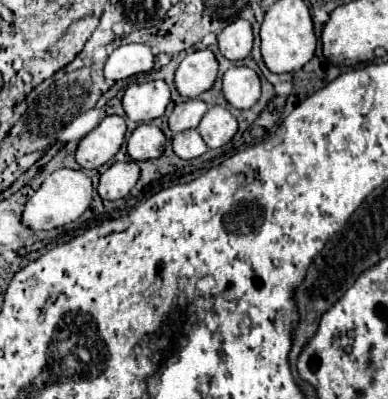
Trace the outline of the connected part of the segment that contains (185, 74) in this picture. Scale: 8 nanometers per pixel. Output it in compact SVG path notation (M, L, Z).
M196 51L180 63L176 71L176 89L186 99L196 99L208 91L218 77L218 61L212 51Z

